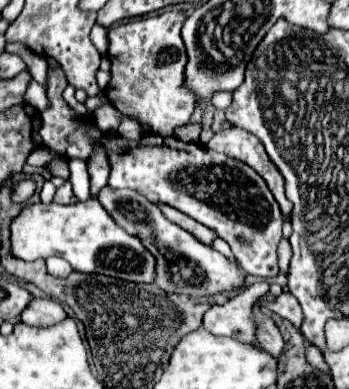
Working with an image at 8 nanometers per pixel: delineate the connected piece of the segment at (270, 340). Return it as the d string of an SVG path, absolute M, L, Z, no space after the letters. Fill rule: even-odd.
M260 311L256 313L256 317L260 321L260 331L258 331L258 343L260 343L260 347L266 353L270 353L274 359L278 359L278 355L284 349L284 339L282 339L278 327L274 325L274 321L268 315L264 315Z

